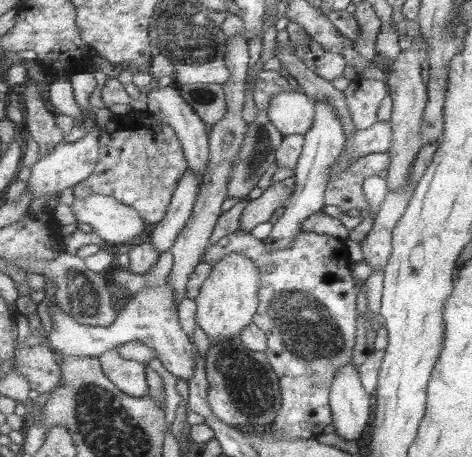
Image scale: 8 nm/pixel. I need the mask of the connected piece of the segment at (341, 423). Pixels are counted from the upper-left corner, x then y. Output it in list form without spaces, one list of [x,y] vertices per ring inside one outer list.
[[[348,361],[348,365],[338,369],[338,375],[334,377],[332,391],[330,391],[330,404],[333,409],[334,427],[336,435],[348,441],[360,440],[366,424],[371,423],[373,407],[376,403],[375,395],[366,391],[362,379],[360,379],[360,367],[354,366],[354,362]]]

